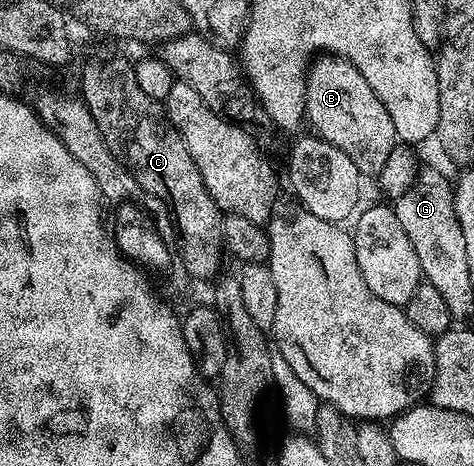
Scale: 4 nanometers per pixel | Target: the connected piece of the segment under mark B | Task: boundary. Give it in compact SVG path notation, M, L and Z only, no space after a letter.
M323 54L315 58L306 73L306 113L305 118L315 127L317 138L336 145L356 165L359 176L377 177L388 161L388 153L396 146L396 136L392 117L380 101L378 94L364 81L364 73L356 69L349 59L339 59L336 55Z

